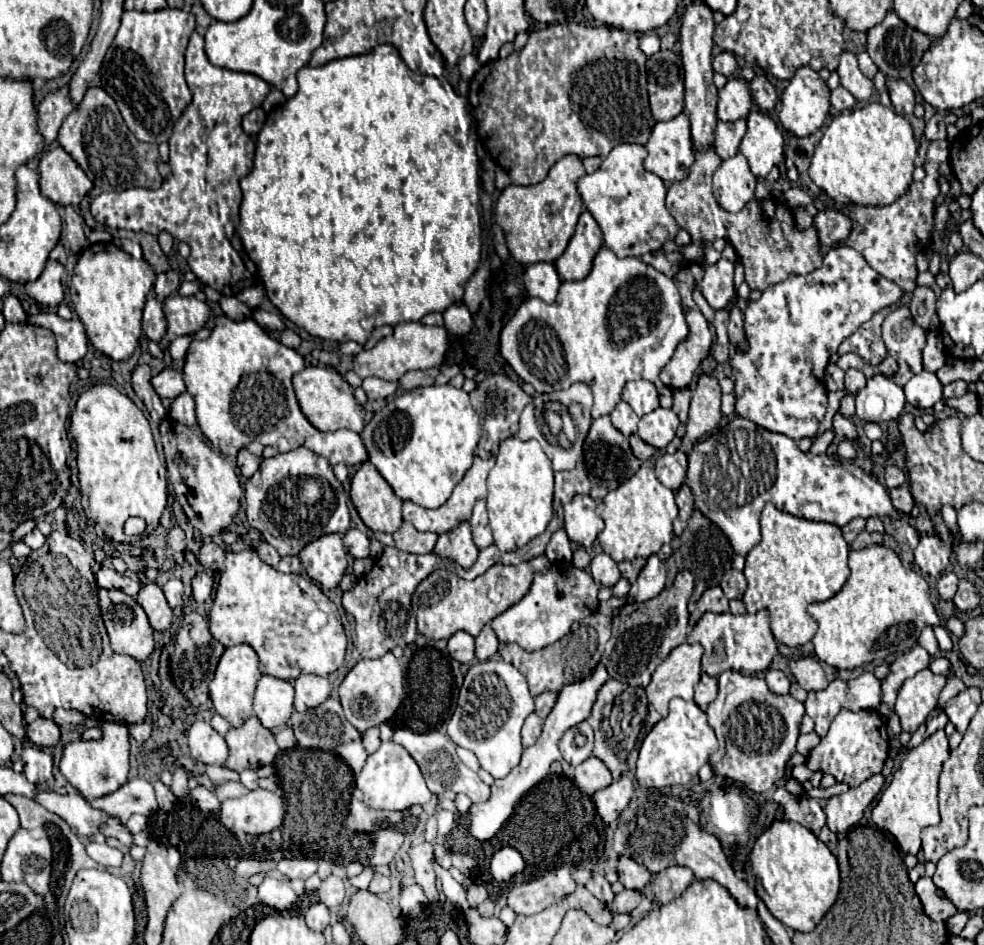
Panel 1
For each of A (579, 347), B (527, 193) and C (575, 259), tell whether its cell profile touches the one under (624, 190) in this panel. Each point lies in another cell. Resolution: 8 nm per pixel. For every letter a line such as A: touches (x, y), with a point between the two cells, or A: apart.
A: touches (617, 256)
B: touches (578, 193)
C: touches (597, 225)

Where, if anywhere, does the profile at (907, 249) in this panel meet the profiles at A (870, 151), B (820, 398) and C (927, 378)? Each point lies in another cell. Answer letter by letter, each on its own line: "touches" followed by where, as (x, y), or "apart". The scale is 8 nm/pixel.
A: touches (879, 204)
B: touches (875, 269)
C: apart

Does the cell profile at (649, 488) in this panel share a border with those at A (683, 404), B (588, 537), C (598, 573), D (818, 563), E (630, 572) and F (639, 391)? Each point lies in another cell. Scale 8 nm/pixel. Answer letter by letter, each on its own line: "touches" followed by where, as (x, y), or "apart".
A: apart
B: touches (601, 519)
C: touches (610, 556)
D: apart
E: touches (632, 559)
F: apart

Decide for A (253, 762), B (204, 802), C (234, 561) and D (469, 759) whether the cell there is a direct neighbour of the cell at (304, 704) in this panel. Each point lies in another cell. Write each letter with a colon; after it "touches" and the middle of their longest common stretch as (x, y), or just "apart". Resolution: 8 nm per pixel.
A: apart
B: apart
C: touches (309, 673)
D: apart

